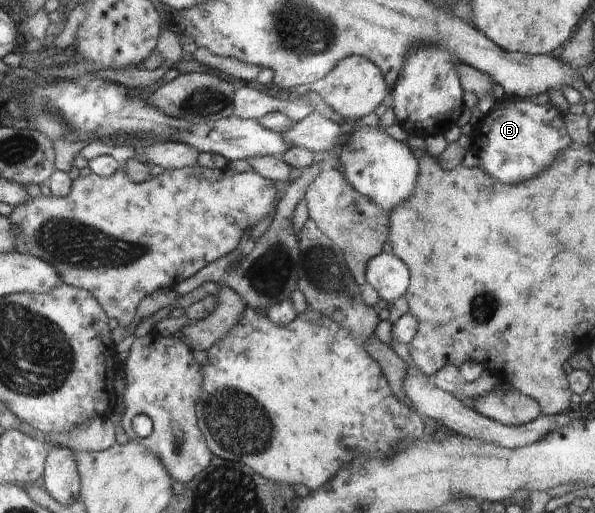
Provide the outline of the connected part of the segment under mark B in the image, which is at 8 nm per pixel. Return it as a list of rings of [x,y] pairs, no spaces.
[[[521,99],[517,102],[504,100],[496,104],[486,121],[485,130],[475,132],[474,150],[480,159],[480,167],[495,180],[508,185],[539,176],[574,145],[559,110],[550,103],[539,106]]]

